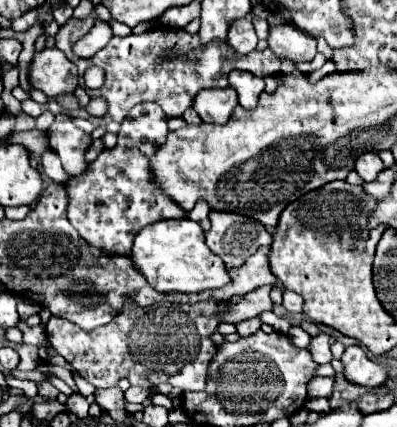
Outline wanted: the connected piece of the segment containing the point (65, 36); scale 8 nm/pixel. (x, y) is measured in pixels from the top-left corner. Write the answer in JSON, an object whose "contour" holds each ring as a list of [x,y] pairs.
{"contour":[[[88,16],[84,20],[78,20],[78,18],[70,18],[64,26],[60,26],[60,30],[56,32],[56,46],[68,56],[68,60],[74,62],[74,58],[80,58],[74,54],[74,44],[84,36],[88,34],[88,30],[92,28],[92,22],[94,22],[94,16]]]}

